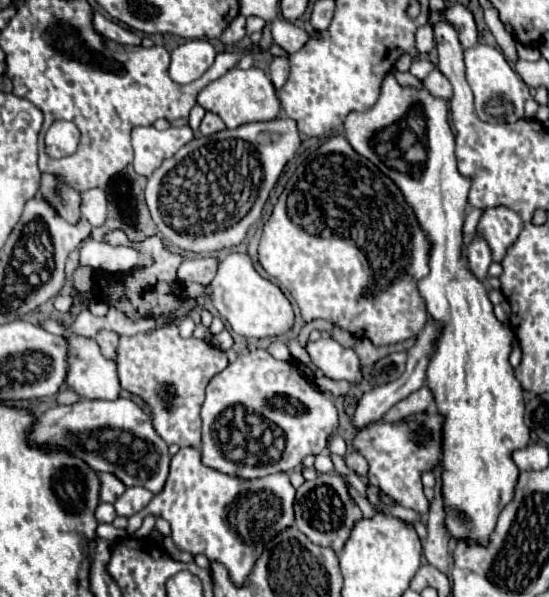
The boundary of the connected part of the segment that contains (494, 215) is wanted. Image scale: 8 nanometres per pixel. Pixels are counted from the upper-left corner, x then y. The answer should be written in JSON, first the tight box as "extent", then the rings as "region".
{"extent":[478,206,522,262],"region":[[[504,206],[486,208],[478,222],[478,232],[488,240],[494,262],[502,262],[508,248],[516,242],[518,234],[522,232],[522,220],[516,212]]]}

